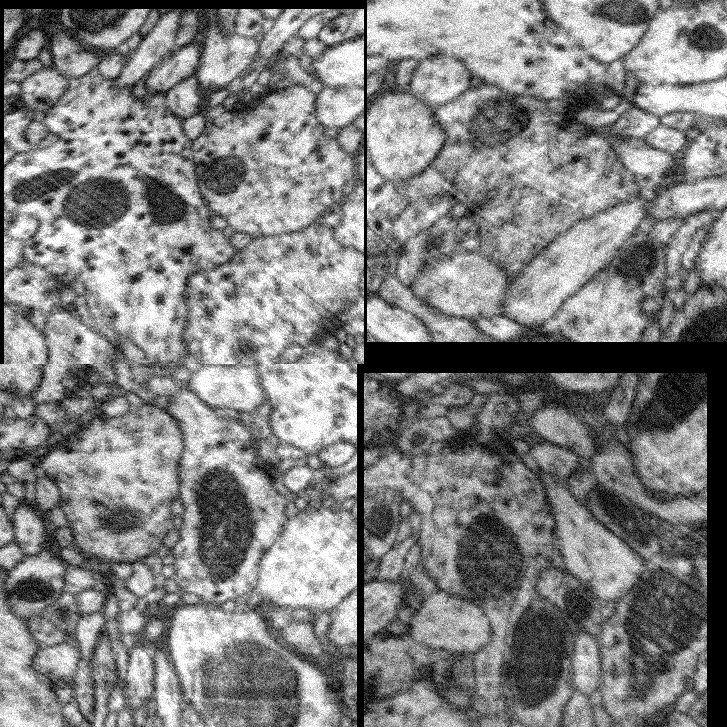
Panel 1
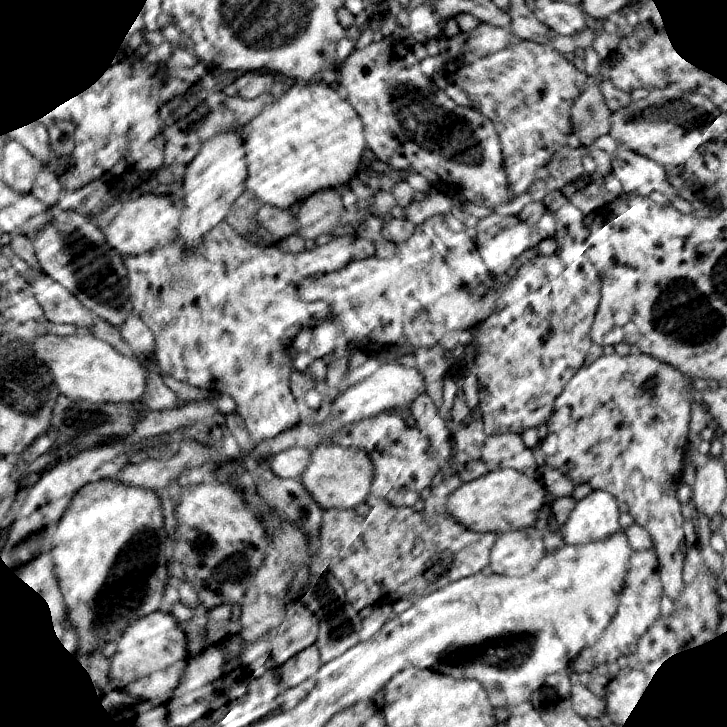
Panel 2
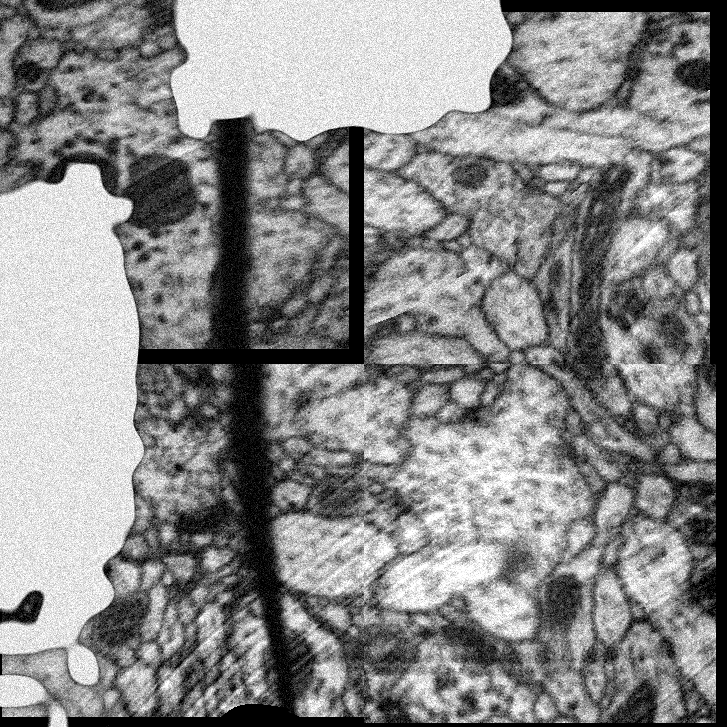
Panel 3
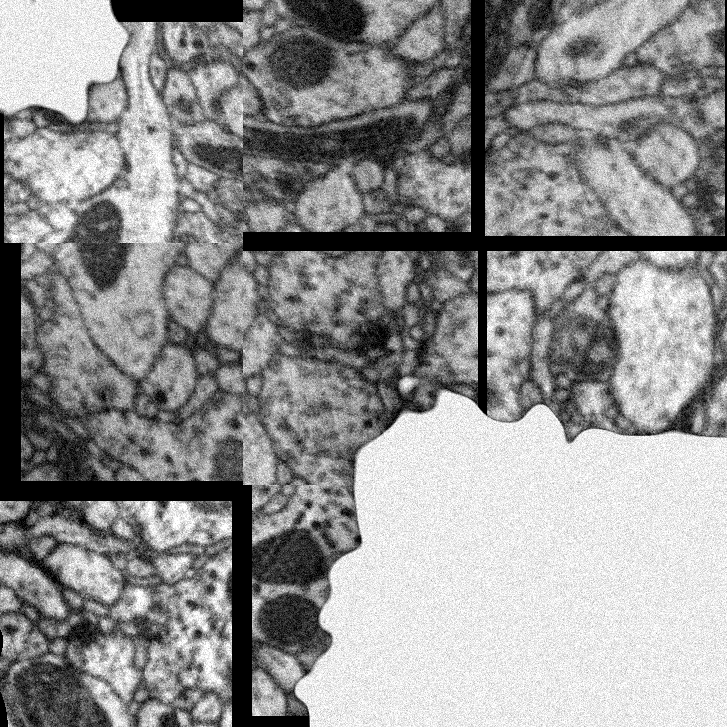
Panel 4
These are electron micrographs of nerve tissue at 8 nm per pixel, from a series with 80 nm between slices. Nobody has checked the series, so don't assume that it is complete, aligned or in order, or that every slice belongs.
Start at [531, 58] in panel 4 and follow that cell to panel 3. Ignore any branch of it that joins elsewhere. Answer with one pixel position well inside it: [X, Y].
[656, 497]

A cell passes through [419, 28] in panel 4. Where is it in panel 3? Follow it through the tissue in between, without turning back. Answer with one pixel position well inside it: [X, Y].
[695, 442]

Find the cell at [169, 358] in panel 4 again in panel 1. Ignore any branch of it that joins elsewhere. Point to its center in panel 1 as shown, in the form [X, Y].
[335, 106]

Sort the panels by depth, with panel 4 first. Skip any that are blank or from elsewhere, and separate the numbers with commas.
4, 3, 2, 1

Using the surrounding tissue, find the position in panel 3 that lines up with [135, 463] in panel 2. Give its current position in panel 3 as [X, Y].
[689, 459]

